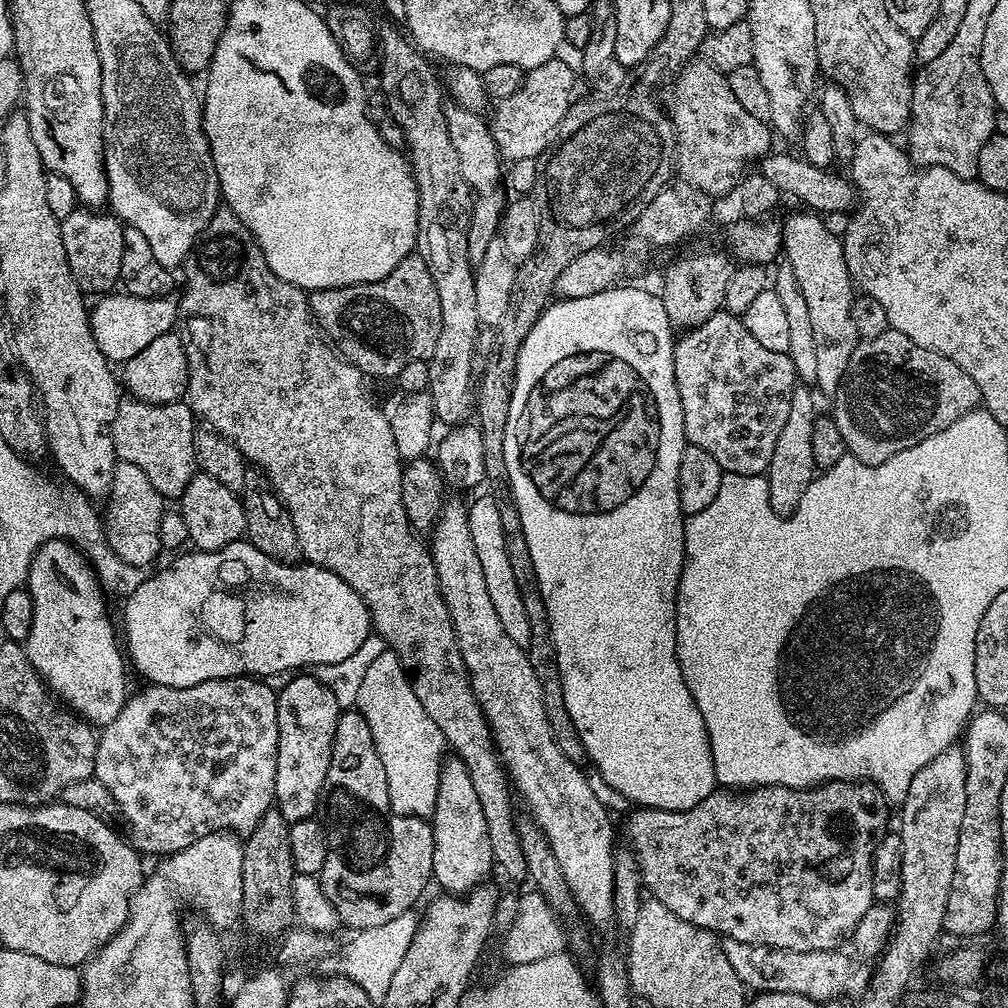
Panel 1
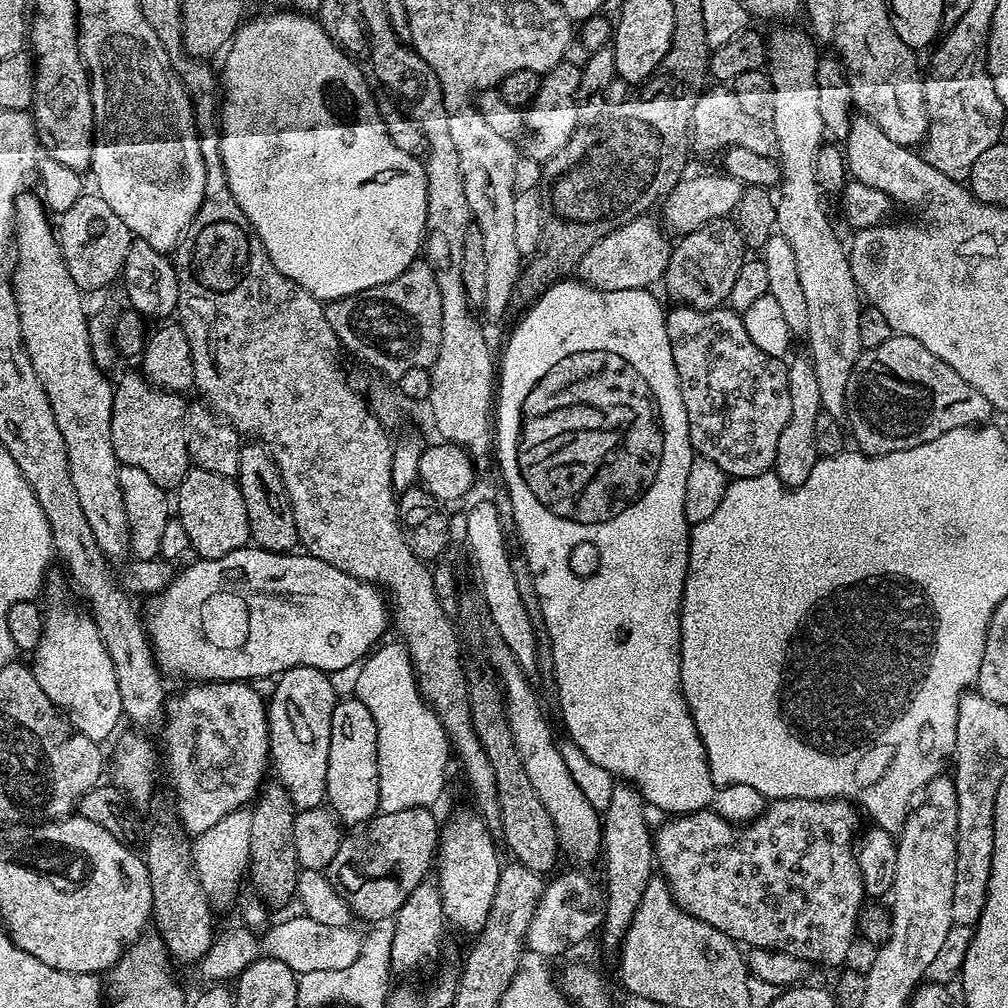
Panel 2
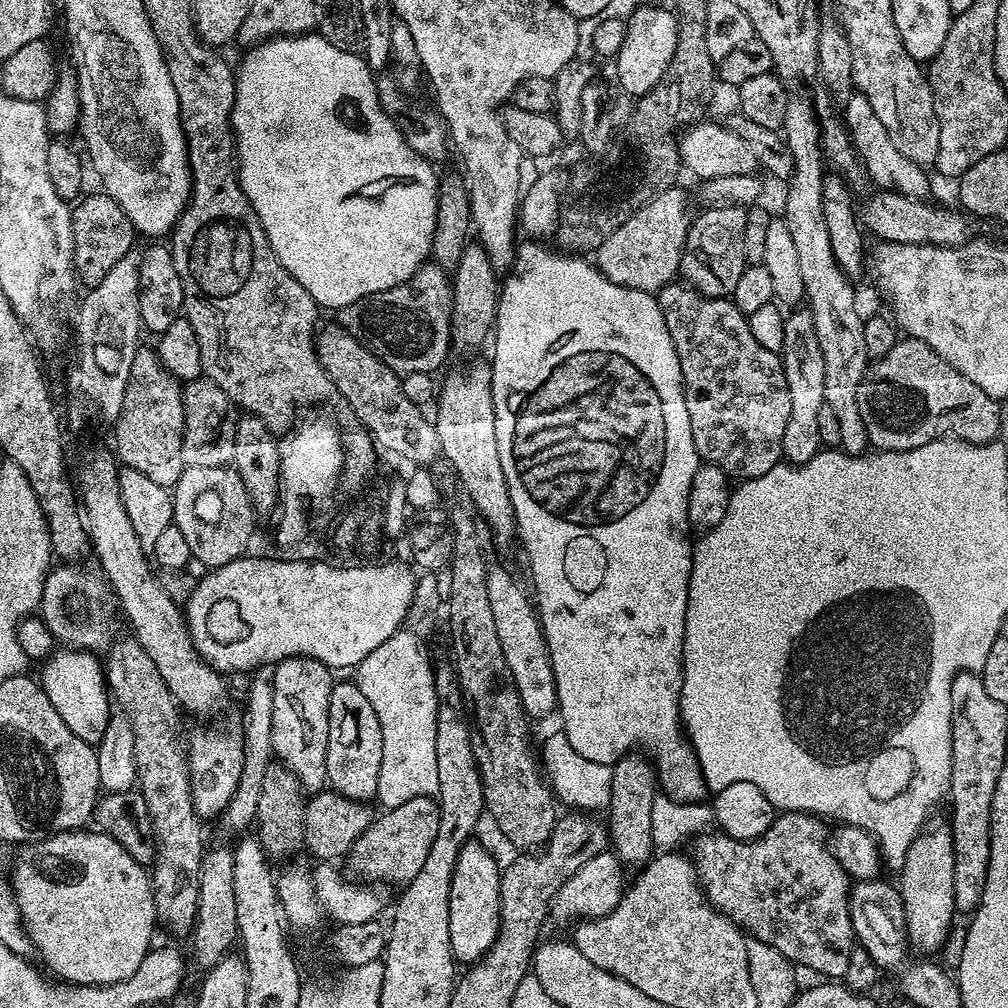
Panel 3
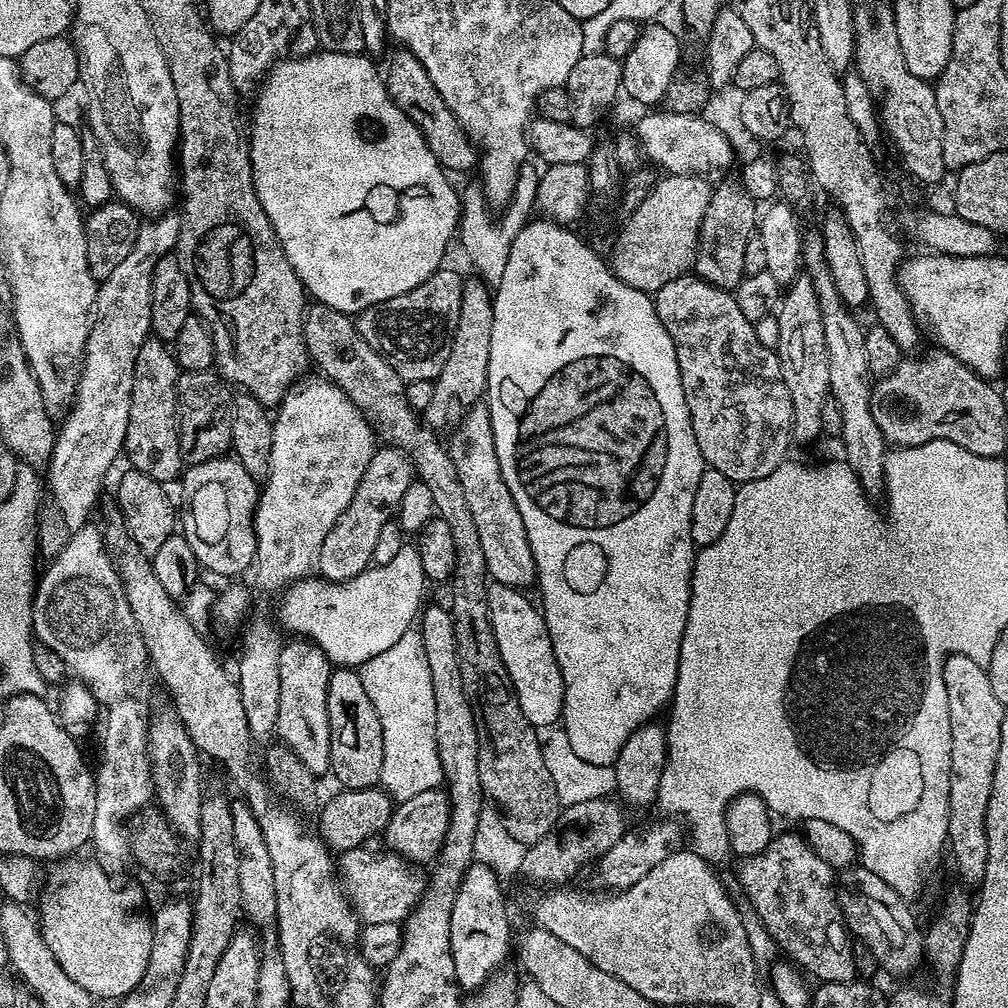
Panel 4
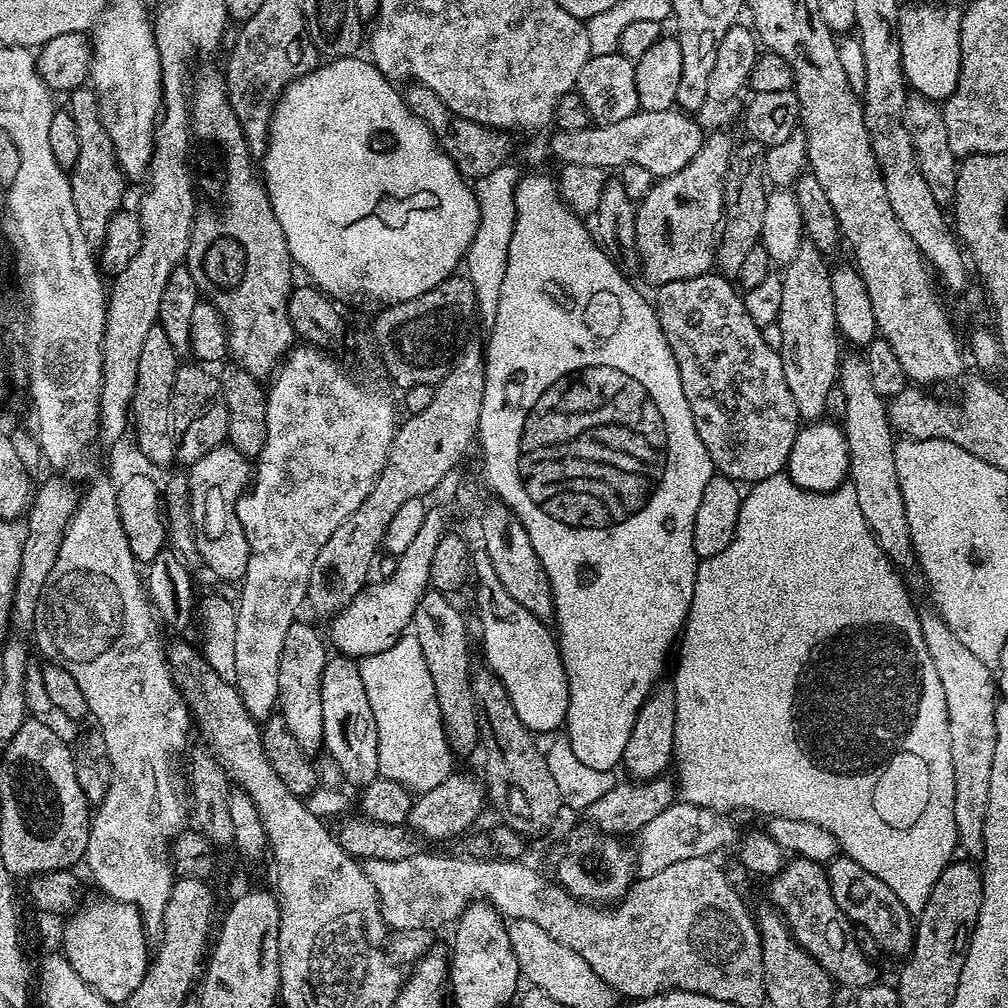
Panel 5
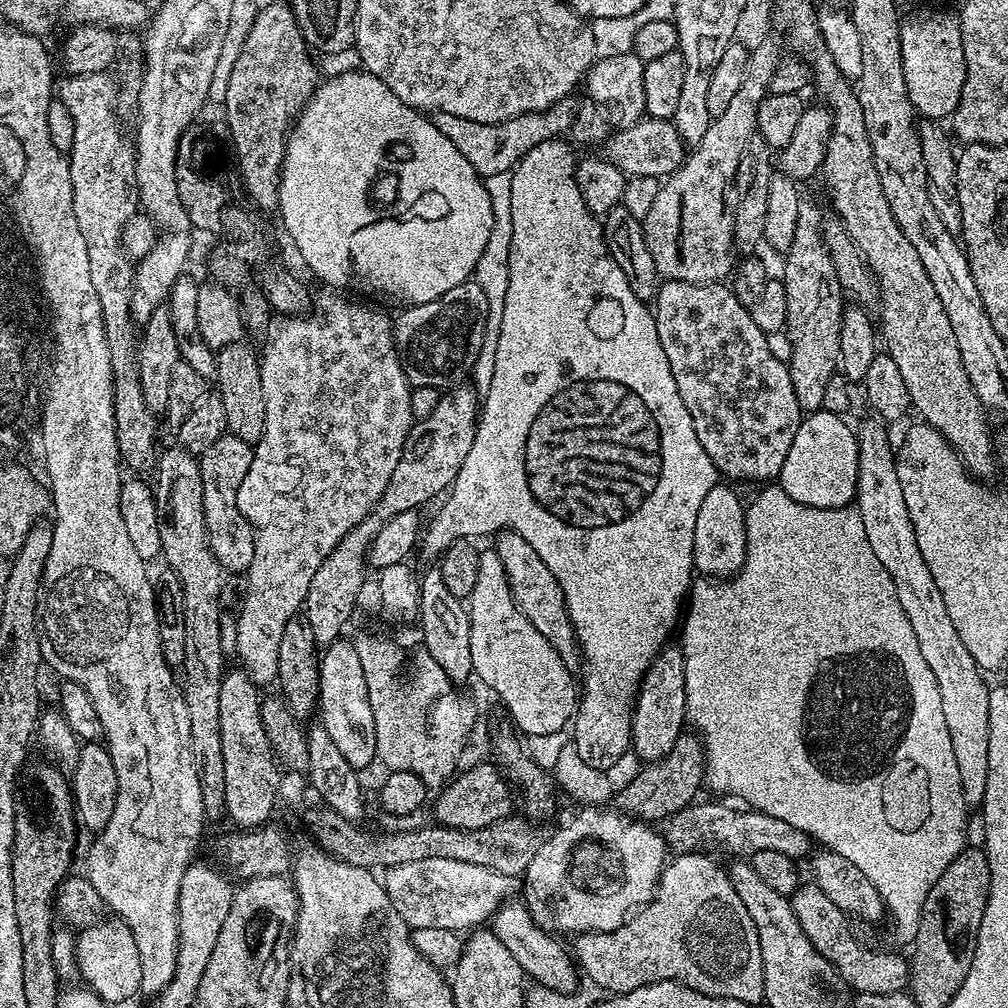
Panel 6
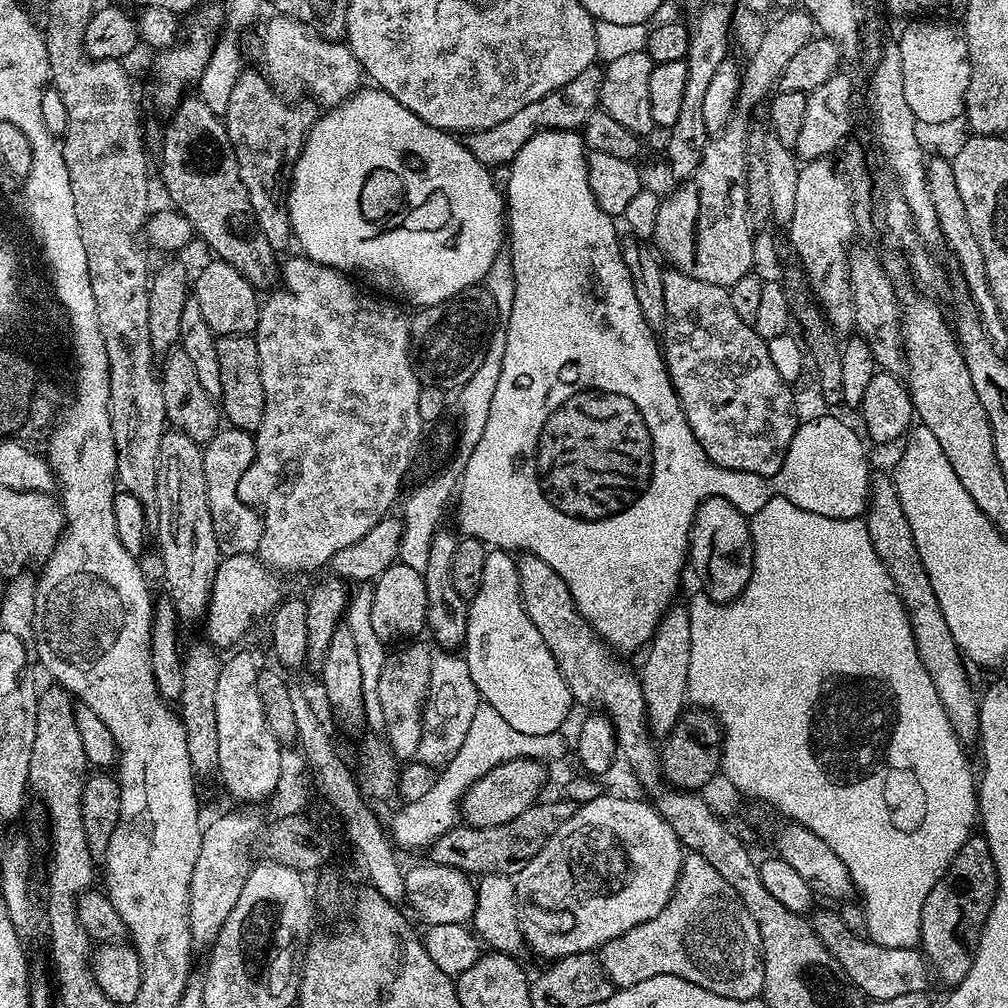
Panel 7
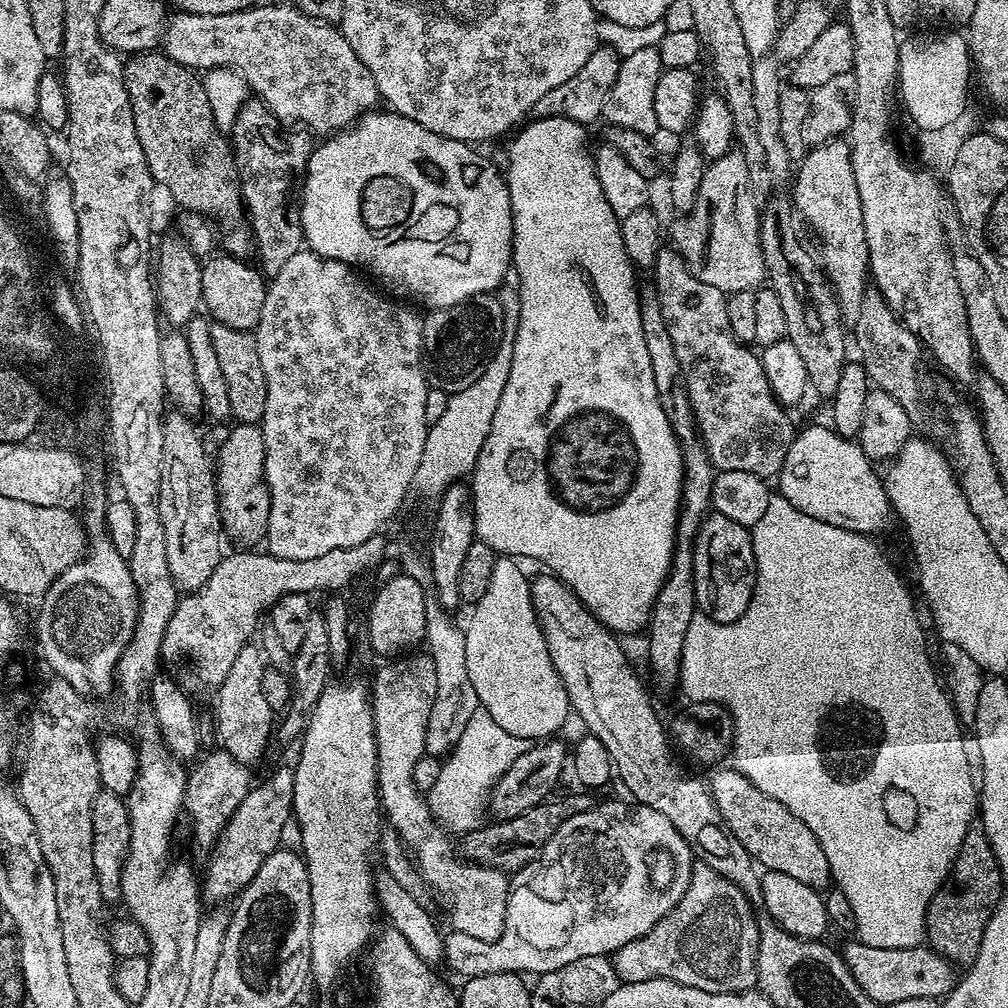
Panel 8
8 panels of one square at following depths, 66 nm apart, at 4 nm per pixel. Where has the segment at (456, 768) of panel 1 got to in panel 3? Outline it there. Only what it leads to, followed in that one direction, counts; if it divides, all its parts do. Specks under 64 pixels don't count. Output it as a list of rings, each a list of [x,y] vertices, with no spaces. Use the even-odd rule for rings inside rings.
[[[469,842],[462,846],[458,854],[458,862],[454,870],[454,878],[450,882],[450,946],[452,953],[461,965],[471,966],[482,959],[494,946],[494,938],[500,925],[500,874],[501,865],[477,842]]]

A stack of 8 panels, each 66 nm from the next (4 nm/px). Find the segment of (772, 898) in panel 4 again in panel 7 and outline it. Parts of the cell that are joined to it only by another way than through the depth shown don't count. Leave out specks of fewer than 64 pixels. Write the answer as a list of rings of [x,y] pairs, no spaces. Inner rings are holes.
[[[836,910],[818,913],[816,917],[811,917],[810,923],[816,937],[824,943],[826,950],[830,950],[830,954],[836,959],[838,966],[842,966],[850,982],[864,993],[869,1001],[902,998],[902,994],[914,994],[927,989],[930,969],[927,960],[916,948],[878,946],[873,940],[856,938]]]

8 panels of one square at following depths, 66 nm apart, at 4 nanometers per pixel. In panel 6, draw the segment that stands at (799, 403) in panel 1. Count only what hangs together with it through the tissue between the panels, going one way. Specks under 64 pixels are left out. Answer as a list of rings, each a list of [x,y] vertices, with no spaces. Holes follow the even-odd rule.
[[[801,199],[794,242],[790,242],[788,247],[788,261],[785,262],[782,273],[786,290],[786,331],[790,352],[786,363],[790,370],[790,382],[794,382],[794,394],[805,413],[821,411],[826,382],[837,375],[840,362],[838,334],[842,330],[842,314],[846,307],[845,292],[838,282],[834,262],[830,262],[830,254],[820,233],[825,215],[825,209],[820,209],[814,201]]]

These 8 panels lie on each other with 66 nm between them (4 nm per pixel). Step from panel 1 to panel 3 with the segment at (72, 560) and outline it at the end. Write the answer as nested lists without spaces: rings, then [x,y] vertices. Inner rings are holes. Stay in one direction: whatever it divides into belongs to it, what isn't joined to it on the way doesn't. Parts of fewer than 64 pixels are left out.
[[[56,650],[43,665],[44,673],[38,676],[38,683],[44,689],[46,698],[50,698],[50,706],[58,710],[62,722],[82,738],[82,742],[93,746],[99,745],[106,734],[106,726],[110,719],[108,704],[110,696],[106,691],[106,672],[95,655],[83,650]]]

